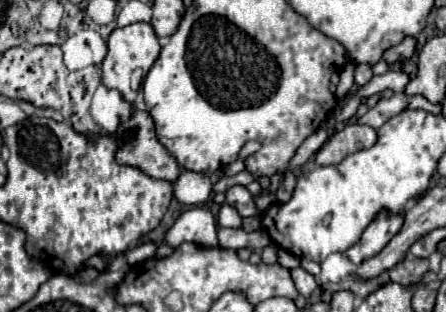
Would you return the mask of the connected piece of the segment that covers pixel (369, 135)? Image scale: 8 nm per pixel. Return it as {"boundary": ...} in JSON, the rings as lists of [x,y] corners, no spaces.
{"boundary":[[[349,123],[341,131],[333,133],[327,143],[317,151],[315,163],[317,165],[337,165],[349,153],[369,149],[377,141],[377,131],[369,125]]]}

